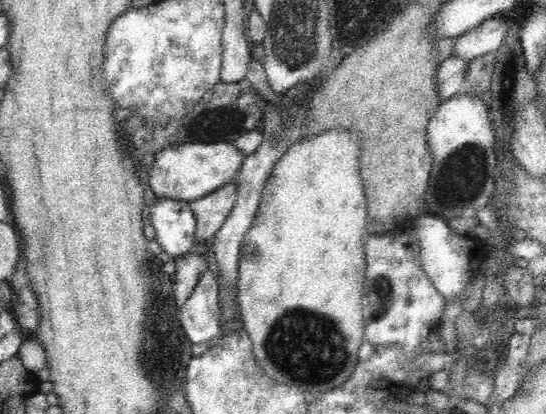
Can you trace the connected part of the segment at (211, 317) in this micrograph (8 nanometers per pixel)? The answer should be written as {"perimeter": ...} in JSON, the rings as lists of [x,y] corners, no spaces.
{"perimeter":[[[211,269],[202,272],[193,292],[180,306],[180,321],[192,344],[213,342],[222,335],[219,278]]]}

